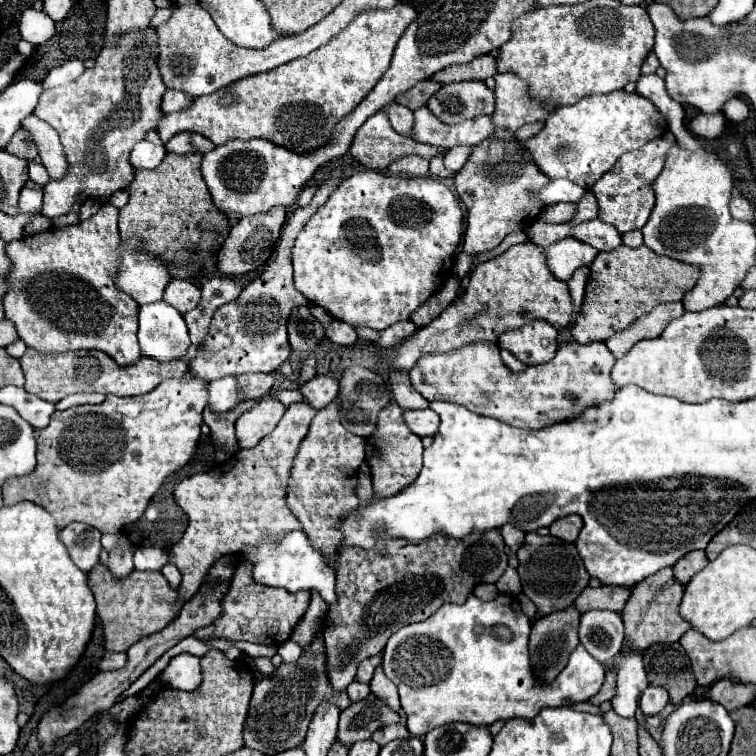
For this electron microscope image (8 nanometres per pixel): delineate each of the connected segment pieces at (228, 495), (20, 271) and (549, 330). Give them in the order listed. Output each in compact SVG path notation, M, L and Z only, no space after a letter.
M307 402L291 404L277 428L255 448L237 450L229 462L217 466L215 470L193 474L179 482L175 488L175 500L189 516L189 526L183 538L173 546L175 558L171 560L183 574L183 582L179 586L183 604L197 594L201 580L209 572L213 560L231 552L241 552L245 546L259 544L265 534L279 536L281 532L301 528L301 522L293 516L293 512L289 512L289 506L285 504L285 488L293 456L307 436L315 414L317 410Z
M103 204L95 216L75 226L49 228L49 232L23 236L7 244L7 256L13 260L13 268L7 274L9 292L3 298L5 316L17 328L19 338L41 354L57 354L69 350L103 350L119 366L133 364L141 358L137 342L137 312L139 304L115 286L119 270L119 230L117 208Z
M533 320L519 330L499 336L499 348L509 350L527 366L553 360L557 346L557 330L545 320Z

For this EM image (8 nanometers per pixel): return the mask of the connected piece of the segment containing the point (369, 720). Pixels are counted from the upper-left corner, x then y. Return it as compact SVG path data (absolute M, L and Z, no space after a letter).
M369 694L365 700L351 704L341 712L339 718L339 740L347 746L371 738L371 734L387 724L399 722L401 716L391 710L383 700Z

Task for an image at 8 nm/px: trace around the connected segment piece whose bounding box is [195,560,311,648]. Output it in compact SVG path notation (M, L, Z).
M241 560L235 576L231 580L229 592L221 600L221 616L195 632L195 638L207 640L207 638L227 638L227 640L245 640L253 644L263 644L263 646L281 646L283 642L289 640L293 628L297 622L303 618L303 614L309 608L311 592L285 592L283 588L273 588L273 586L263 586L257 584L251 576L249 560Z

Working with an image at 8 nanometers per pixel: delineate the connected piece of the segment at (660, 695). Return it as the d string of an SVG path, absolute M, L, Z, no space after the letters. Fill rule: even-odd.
M647 686L647 690L641 694L639 706L647 716L659 714L669 702L669 694L661 686Z

